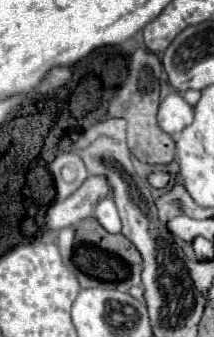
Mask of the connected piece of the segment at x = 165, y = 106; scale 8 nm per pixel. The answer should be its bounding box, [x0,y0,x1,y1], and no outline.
[157,92,193,134]

